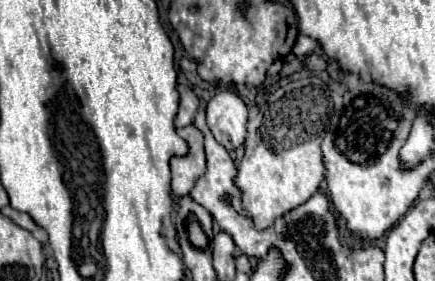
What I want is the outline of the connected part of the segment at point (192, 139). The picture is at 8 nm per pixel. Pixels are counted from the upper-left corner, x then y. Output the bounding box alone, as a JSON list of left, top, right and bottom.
[171,124,205,198]

